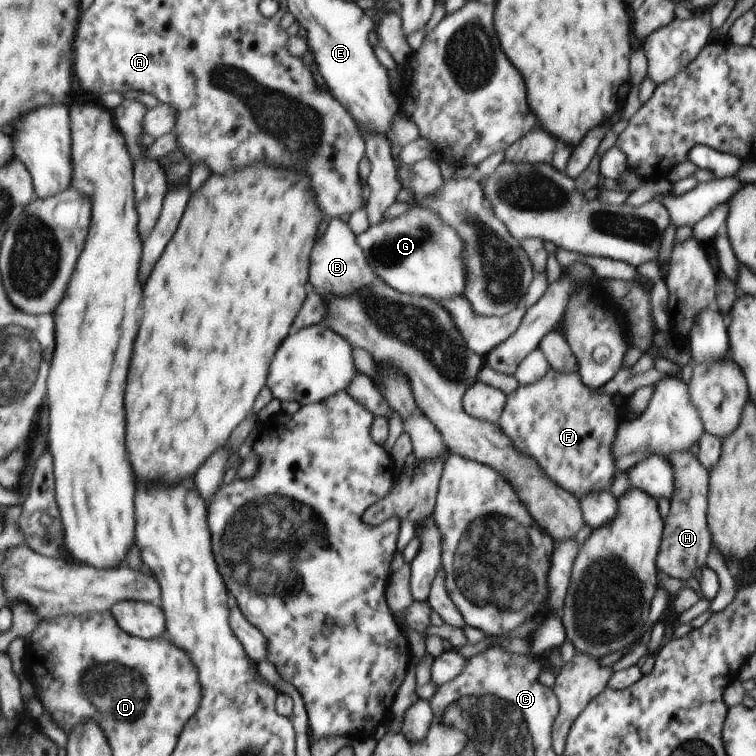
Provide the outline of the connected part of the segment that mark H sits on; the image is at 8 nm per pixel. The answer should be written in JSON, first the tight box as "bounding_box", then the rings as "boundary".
{"bounding_box":[658,450,711,580],"boundary":[[[689,450],[671,452],[663,456],[673,468],[673,494],[663,527],[662,546],[659,548],[658,567],[661,574],[677,580],[695,578],[695,571],[703,570],[705,558],[711,546],[711,534],[707,528],[708,471],[699,464]]]}

